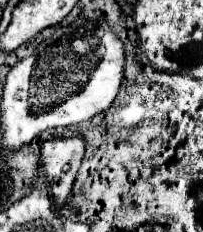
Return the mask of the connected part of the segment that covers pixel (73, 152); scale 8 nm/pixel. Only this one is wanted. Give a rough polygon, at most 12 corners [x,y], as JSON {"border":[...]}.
{"border":[[77,137],[41,145],[39,171],[53,179],[55,209],[71,191],[85,143]]}

